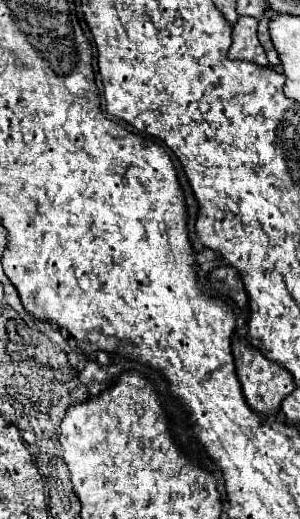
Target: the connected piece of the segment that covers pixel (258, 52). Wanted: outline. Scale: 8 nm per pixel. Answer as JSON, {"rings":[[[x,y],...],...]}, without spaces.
{"rings":[[[240,16],[240,20],[232,28],[232,46],[228,50],[228,58],[256,62],[258,66],[268,66],[268,58],[264,48],[256,38],[258,20],[252,16]]]}

